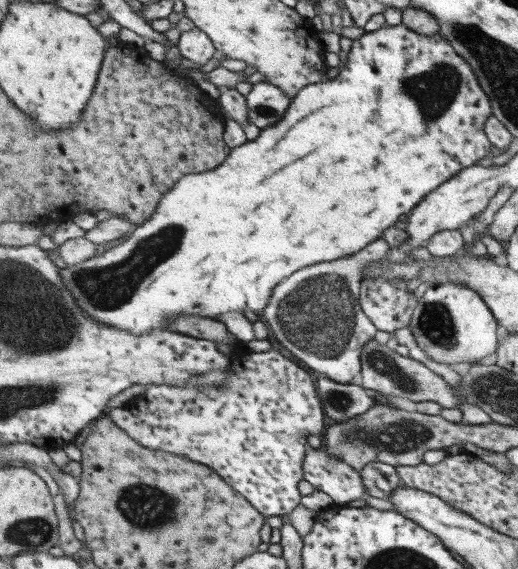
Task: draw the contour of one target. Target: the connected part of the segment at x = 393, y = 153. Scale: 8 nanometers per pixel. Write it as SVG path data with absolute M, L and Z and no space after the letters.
M385 23L385 27L377 31L366 31L361 37L353 40L347 56L347 63L342 65L340 73L335 78L303 88L292 100L287 113L279 123L262 129L256 140L233 149L220 167L183 176L168 194L163 196L155 214L140 224L126 240L105 250L102 254L95 254L93 258L81 264L61 268L61 277L75 295L81 309L85 309L97 321L105 320L109 324L117 324L119 328L131 330L136 336L142 336L151 329L169 329L169 323L177 315L200 314L202 317L217 319L220 314L231 311L261 312L268 306L276 287L283 279L305 267L339 260L363 251L374 240L383 237L388 228L395 226L399 222L399 216L403 214L409 216L410 212L441 184L447 183L464 168L487 162L494 146L488 133L485 132L485 124L493 114L492 100L481 87L479 77L469 61L455 52L455 47L441 32L435 35L422 35L411 30L404 23L399 25Z

